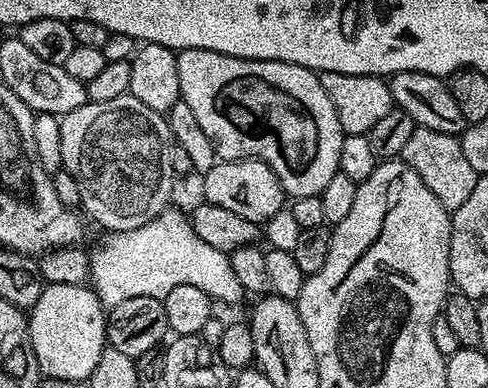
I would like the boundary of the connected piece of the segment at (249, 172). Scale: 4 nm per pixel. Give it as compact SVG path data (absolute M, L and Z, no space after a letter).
M229 158L216 161L213 168L202 175L203 195L206 201L217 208L225 208L245 220L266 224L278 210L284 209L285 191L283 183L261 158Z

